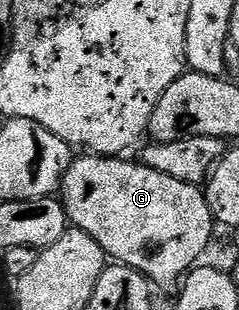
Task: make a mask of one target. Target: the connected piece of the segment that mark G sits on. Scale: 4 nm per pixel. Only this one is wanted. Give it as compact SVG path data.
M75 155L62 175L62 209L73 227L100 242L111 261L135 268L157 291L173 293L205 254L216 229L214 215L199 185L126 159Z

